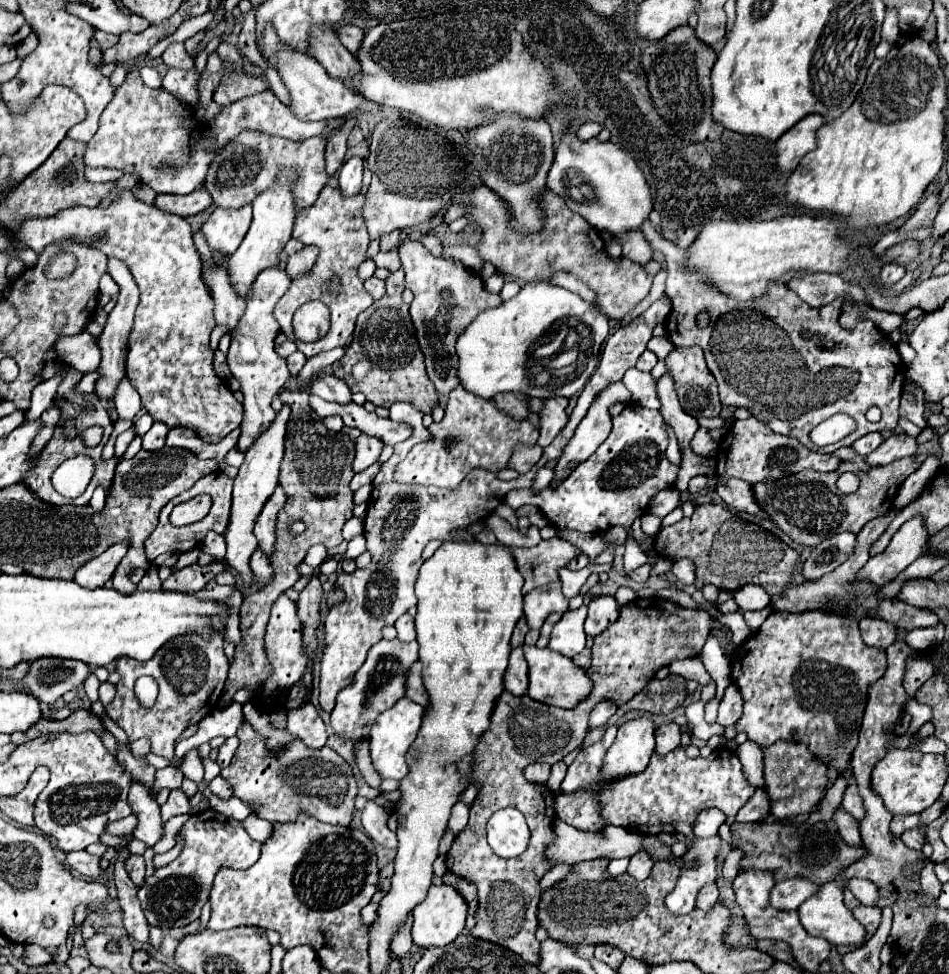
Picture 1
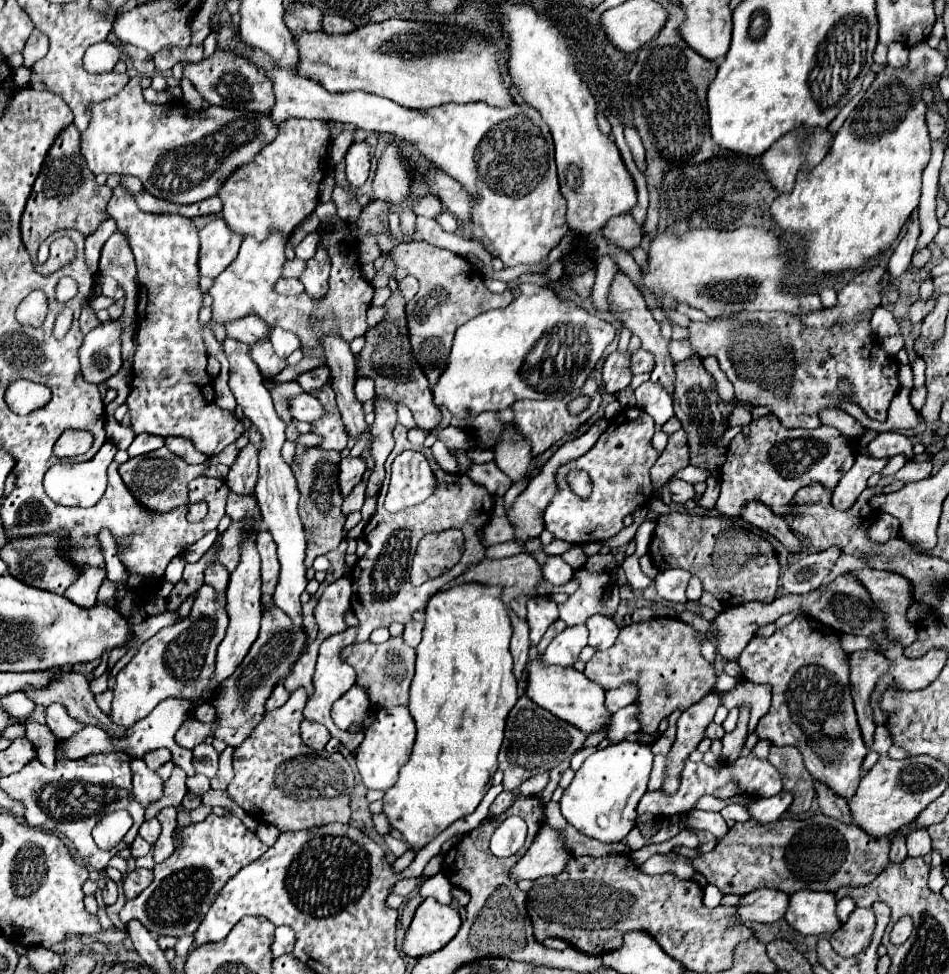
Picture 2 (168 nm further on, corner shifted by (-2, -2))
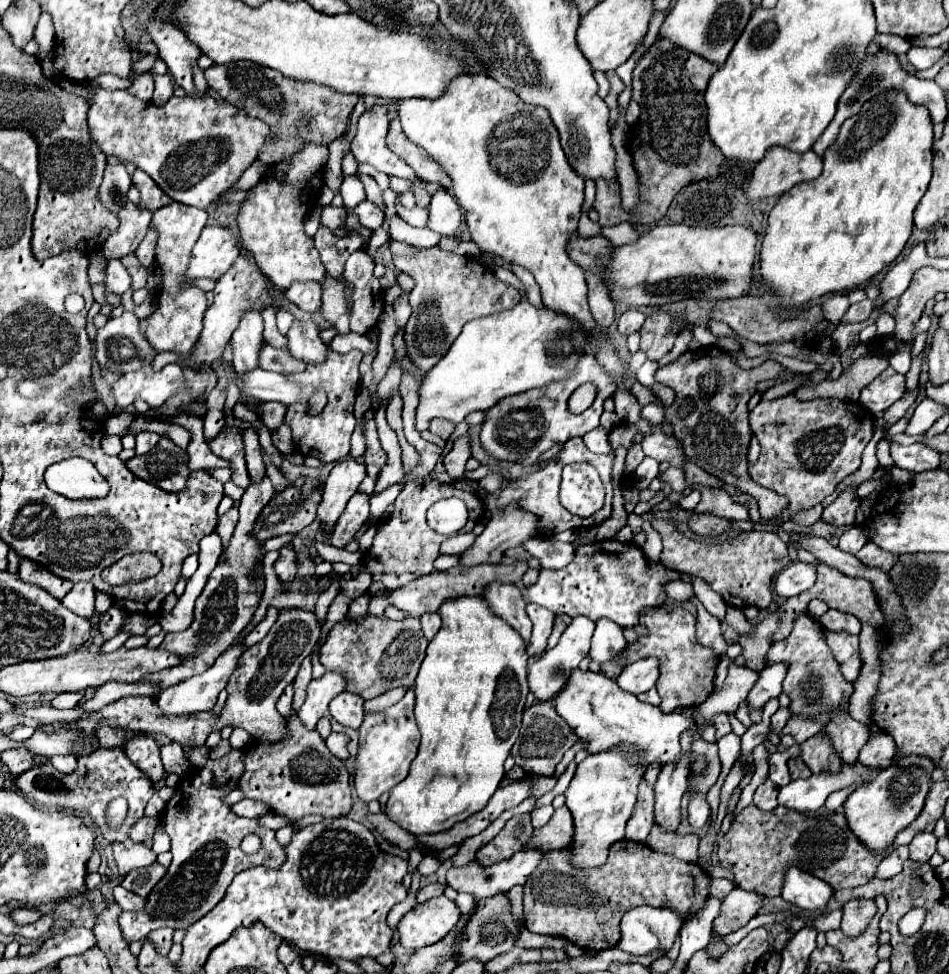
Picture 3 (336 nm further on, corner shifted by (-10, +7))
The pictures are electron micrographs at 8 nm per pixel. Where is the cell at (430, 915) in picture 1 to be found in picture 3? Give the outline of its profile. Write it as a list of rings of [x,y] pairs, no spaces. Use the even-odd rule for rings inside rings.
[[[447,896],[431,898],[421,906],[417,904],[401,918],[397,926],[399,940],[409,950],[437,944],[439,940],[443,940],[443,936],[447,936],[447,932],[451,932],[451,928],[455,928],[459,916],[461,910]]]

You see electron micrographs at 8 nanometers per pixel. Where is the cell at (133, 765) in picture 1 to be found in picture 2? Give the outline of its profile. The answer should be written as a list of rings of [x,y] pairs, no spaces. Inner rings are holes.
[[[71,671],[65,681],[59,681],[59,685],[51,685],[51,689],[27,689],[27,697],[43,707],[49,707],[51,703],[65,705],[67,713],[83,723],[83,725],[97,725],[111,733],[111,737],[121,737],[125,733],[123,727],[115,725],[95,703],[95,697],[89,689],[89,681],[83,673]]]

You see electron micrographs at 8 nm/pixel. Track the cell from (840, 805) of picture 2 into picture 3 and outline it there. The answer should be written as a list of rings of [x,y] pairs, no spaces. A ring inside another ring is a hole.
[[[819,732],[817,736],[811,736],[803,744],[795,744],[795,740],[791,740],[791,736],[783,736],[781,742],[785,746],[799,746],[801,758],[811,768],[813,774],[819,774],[819,772],[839,774],[843,768],[841,758],[835,756],[835,748],[831,746],[831,740],[823,732]]]

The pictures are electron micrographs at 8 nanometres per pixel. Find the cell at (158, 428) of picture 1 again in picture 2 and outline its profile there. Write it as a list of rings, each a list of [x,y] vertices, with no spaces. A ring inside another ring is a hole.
[[[145,433],[145,435],[137,435],[137,437],[133,439],[133,443],[129,445],[127,453],[129,453],[129,457],[137,457],[137,455],[151,453],[151,451],[155,451],[155,449],[163,447],[163,445],[165,445],[163,437],[155,437],[155,435]]]

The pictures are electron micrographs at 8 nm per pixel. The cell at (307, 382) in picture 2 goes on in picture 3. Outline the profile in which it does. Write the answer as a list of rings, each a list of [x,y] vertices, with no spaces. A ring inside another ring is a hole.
[[[295,320],[295,324],[287,332],[287,340],[287,350],[291,352],[291,356],[303,360],[305,364],[323,364],[323,360],[327,358],[329,348],[321,342],[319,330],[313,322]]]

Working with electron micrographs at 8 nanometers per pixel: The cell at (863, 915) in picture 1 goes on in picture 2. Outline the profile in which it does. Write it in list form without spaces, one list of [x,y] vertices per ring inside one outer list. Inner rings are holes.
[[[857,907],[849,915],[847,923],[839,931],[835,931],[829,941],[841,957],[853,957],[869,945],[873,929],[875,929],[875,915],[871,913],[871,909]]]

